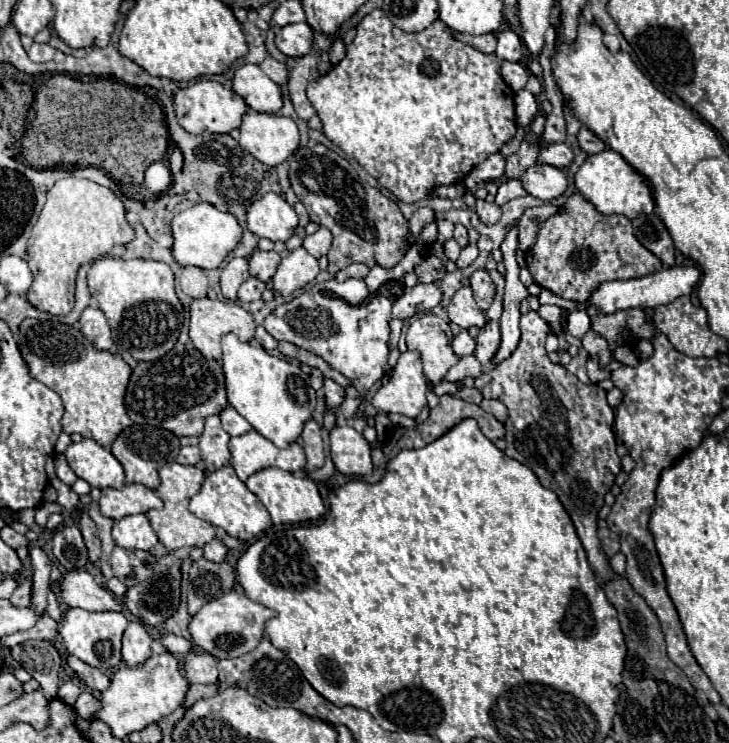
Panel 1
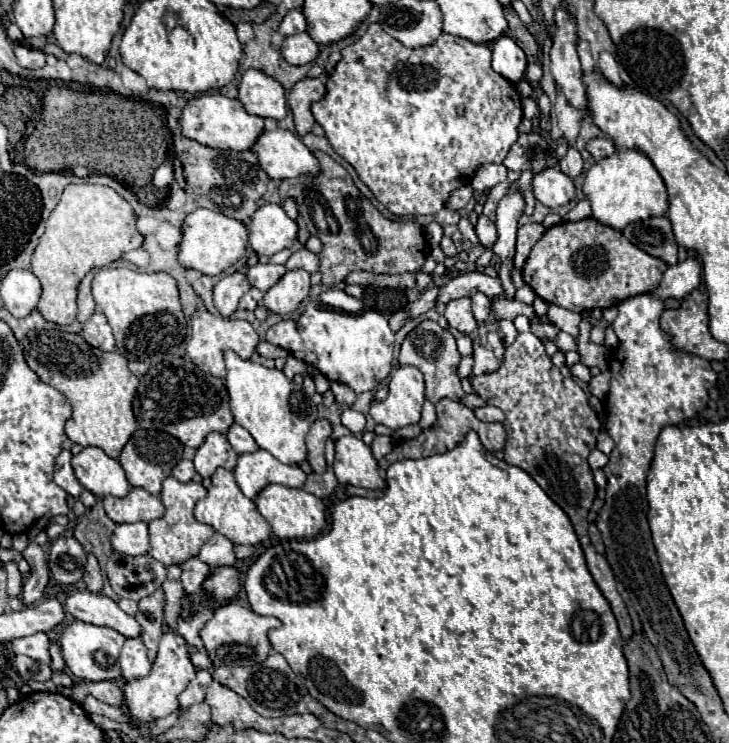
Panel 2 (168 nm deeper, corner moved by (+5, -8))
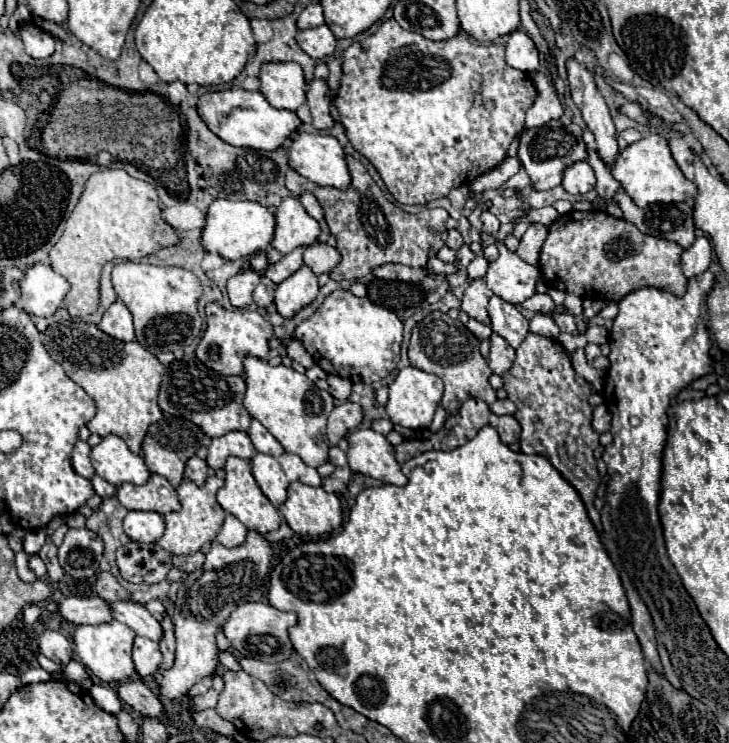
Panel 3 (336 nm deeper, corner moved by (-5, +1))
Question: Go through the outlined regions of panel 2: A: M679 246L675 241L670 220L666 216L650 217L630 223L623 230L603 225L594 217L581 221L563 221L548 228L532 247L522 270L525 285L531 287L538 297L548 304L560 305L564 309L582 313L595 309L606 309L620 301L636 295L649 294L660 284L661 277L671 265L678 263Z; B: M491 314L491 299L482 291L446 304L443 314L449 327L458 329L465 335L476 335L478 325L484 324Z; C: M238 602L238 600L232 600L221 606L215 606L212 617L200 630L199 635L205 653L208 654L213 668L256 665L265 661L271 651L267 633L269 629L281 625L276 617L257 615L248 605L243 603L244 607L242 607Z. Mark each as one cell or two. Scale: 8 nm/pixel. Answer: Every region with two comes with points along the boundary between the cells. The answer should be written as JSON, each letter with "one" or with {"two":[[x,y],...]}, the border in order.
{"A":{"two":[[621,230],[633,244],[659,258],[668,266]]},"B":{"two":[[469,297],[470,308],[478,324]]},"C":"one"}

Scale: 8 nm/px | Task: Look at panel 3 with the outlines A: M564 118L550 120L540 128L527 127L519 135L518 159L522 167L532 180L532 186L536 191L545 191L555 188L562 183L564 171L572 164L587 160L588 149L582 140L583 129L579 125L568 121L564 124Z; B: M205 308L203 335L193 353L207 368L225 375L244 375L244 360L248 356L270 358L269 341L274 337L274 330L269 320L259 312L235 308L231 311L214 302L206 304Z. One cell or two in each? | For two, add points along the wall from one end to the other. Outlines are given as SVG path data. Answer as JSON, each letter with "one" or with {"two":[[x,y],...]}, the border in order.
{"A":"one","B":"one"}

